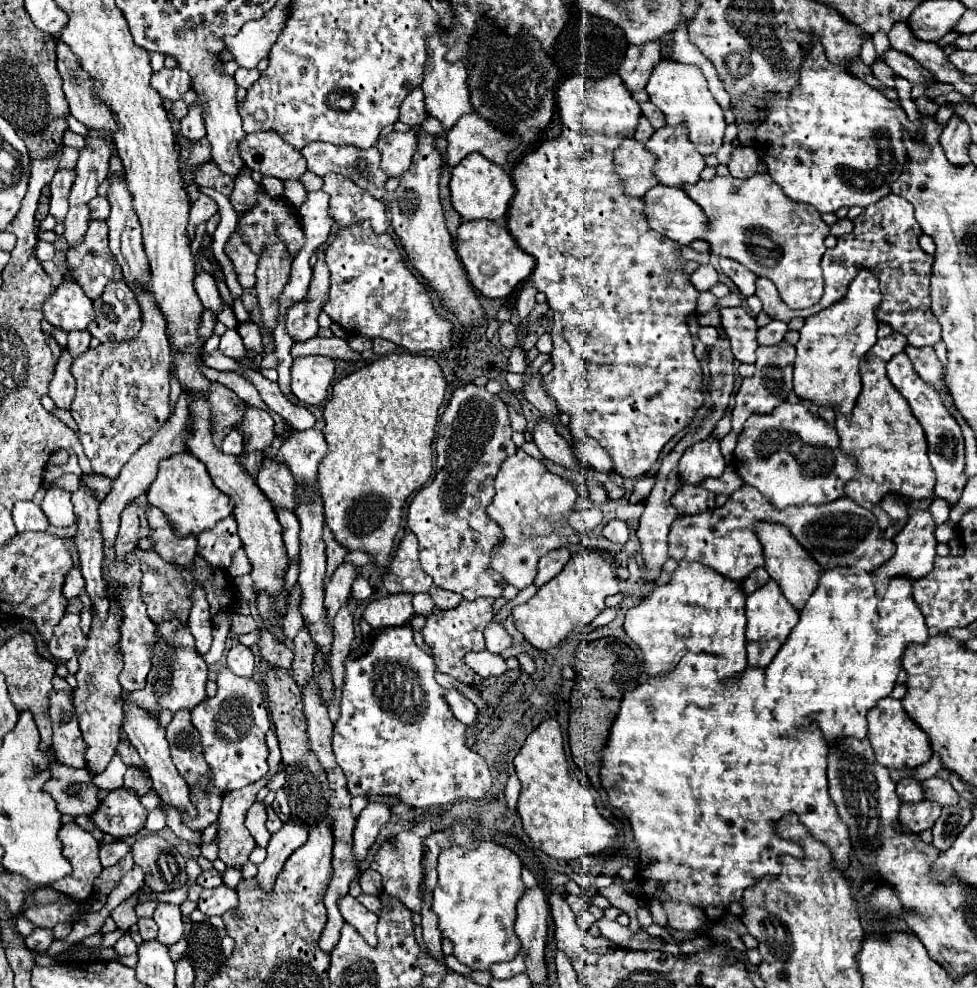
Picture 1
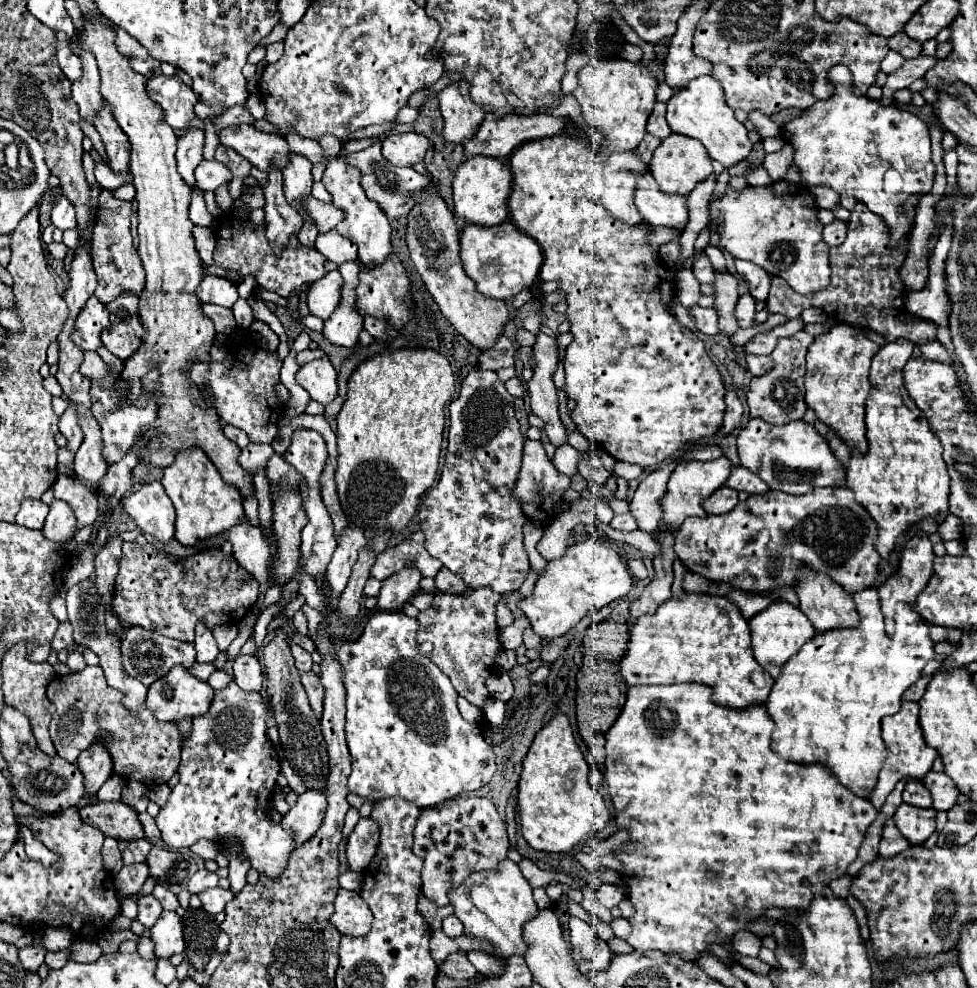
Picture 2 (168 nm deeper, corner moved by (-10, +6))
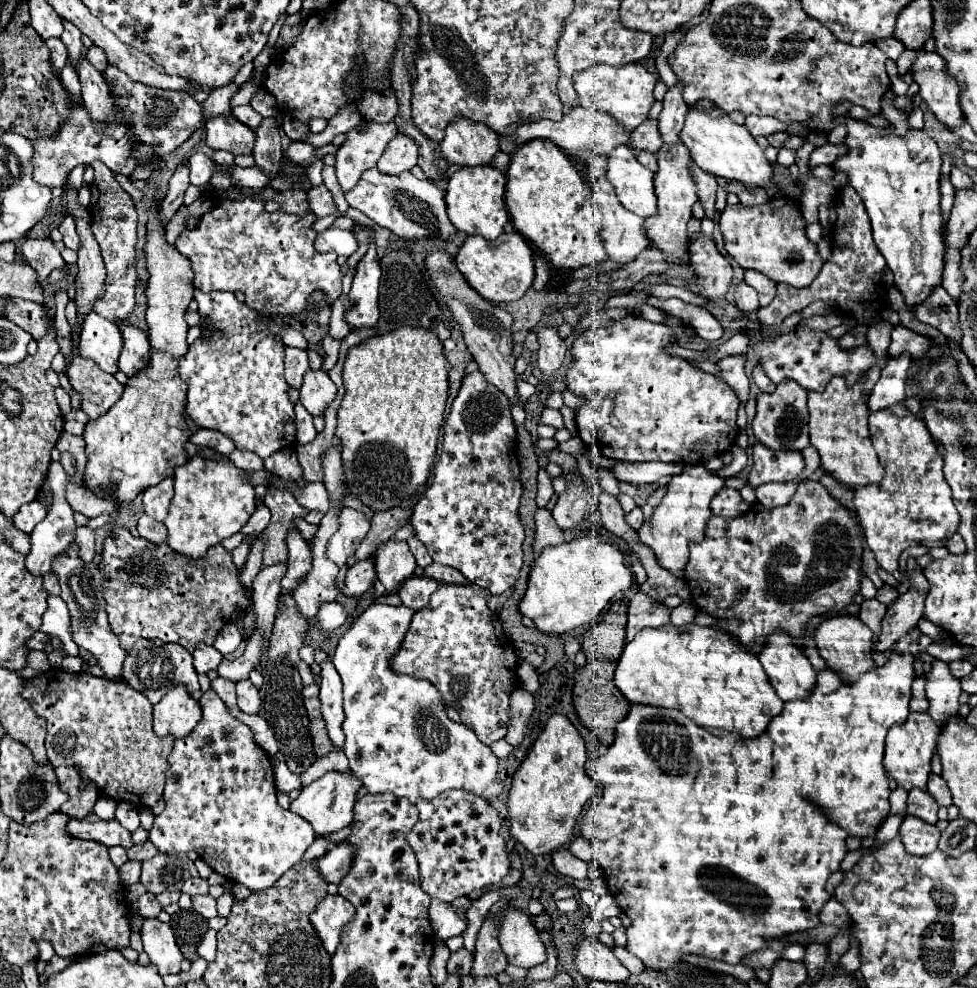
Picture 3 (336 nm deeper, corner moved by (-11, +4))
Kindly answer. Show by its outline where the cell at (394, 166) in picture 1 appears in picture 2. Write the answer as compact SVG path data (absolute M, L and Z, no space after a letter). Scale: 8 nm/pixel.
M392 133L382 141L382 155L400 167L412 167L420 163L430 147L428 137L420 133Z

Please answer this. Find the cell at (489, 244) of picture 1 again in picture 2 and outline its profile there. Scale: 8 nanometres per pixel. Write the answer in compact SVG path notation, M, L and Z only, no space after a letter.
M504 221L496 227L482 227L472 223L462 231L460 247L464 269L476 281L478 291L502 301L508 301L522 289L530 287L544 261L538 243L526 233L522 233L512 221Z

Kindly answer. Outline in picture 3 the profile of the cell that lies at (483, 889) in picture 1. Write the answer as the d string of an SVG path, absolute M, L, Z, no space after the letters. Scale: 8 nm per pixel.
M505 909L505 915L501 917L499 943L509 965L531 969L547 959L545 945L541 943L537 929L529 915L519 909Z

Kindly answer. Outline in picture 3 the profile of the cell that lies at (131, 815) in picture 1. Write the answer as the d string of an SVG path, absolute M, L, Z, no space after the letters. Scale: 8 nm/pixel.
M89 813L83 821L69 819L67 833L77 839L91 839L91 841L103 843L105 847L119 845L123 849L129 849L133 845L131 833L125 827L121 827L121 823L117 819L103 821L95 813Z

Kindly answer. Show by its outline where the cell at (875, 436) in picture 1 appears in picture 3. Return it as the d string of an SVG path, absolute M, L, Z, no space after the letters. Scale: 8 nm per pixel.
M895 405L893 409L883 409L869 415L869 431L871 431L871 443L879 455L881 467L885 471L881 479L879 489L857 489L855 505L857 505L857 517L863 527L867 545L875 553L875 559L879 567L889 571L897 581L902 582L899 573L899 558L901 553L911 545L925 545L925 547L943 547L947 539L957 531L959 525L959 511L953 505L951 489L943 477L943 457L939 455L937 447L933 445L927 427L923 421L919 421L907 407Z

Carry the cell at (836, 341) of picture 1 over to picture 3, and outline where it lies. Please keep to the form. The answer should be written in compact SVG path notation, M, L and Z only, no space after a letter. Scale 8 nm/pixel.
M835 377L823 393L809 393L809 435L811 445L821 457L821 469L849 489L863 485L877 487L883 477L881 463L869 439L867 417L869 407L861 393L861 383L849 389L843 377Z

